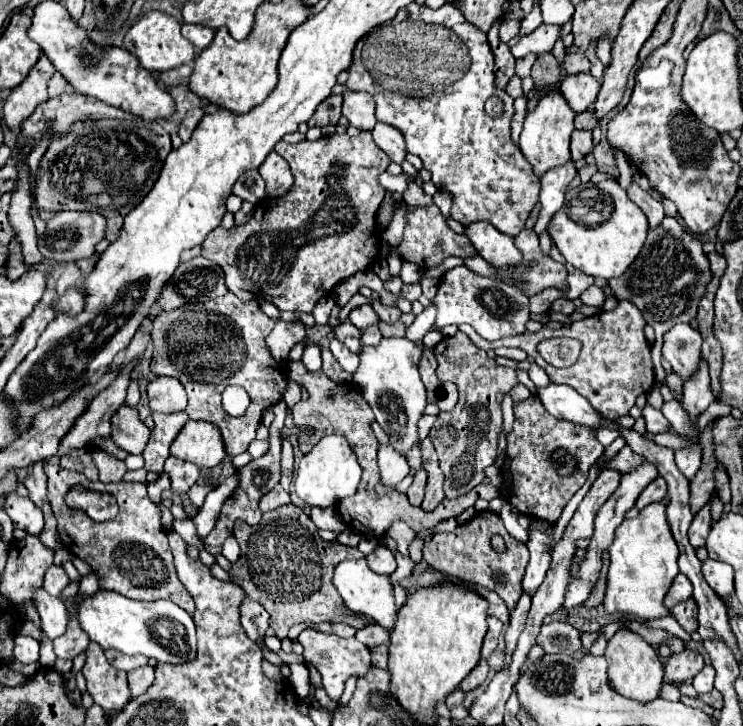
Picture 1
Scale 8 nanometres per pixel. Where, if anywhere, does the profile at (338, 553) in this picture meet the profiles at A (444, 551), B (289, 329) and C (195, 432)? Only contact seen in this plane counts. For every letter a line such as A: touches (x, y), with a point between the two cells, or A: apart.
A: apart
B: apart
C: apart

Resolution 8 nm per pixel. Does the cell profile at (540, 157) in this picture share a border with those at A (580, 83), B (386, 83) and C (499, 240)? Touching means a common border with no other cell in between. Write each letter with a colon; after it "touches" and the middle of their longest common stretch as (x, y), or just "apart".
A: touches (566, 102)
B: touches (527, 160)
C: apart

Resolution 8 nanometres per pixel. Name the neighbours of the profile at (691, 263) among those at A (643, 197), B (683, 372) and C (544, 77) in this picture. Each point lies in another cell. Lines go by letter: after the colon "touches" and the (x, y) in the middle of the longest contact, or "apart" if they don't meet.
A: touches (658, 224)
B: touches (675, 325)
C: apart

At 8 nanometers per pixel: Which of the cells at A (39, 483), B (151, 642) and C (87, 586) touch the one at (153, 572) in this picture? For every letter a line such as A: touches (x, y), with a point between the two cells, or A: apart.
A: touches (46, 488)
B: touches (148, 601)
C: touches (96, 578)

